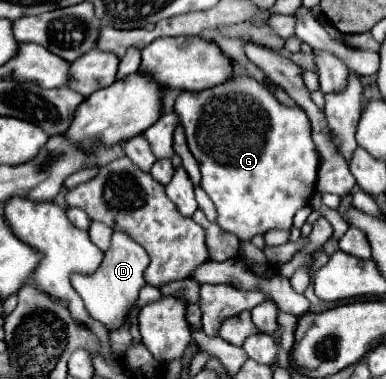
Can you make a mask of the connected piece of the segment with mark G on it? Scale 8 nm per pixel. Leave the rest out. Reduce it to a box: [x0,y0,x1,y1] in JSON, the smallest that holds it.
[174,61,318,241]

